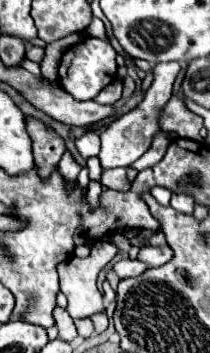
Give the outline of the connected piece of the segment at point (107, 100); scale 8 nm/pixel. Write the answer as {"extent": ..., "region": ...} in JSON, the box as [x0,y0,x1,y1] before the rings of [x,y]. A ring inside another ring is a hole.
{"extent":[95,78,121,105],"region":[[[115,78],[109,86],[106,86],[96,97],[95,101],[102,105],[114,105],[121,98],[121,80]]]}

